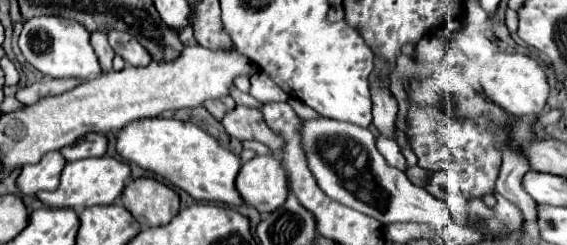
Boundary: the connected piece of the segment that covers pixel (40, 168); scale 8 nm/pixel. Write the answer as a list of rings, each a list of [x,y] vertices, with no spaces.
[[[51,151],[35,165],[25,165],[17,179],[23,195],[35,195],[39,191],[53,191],[59,187],[59,177],[67,161],[59,151]]]

